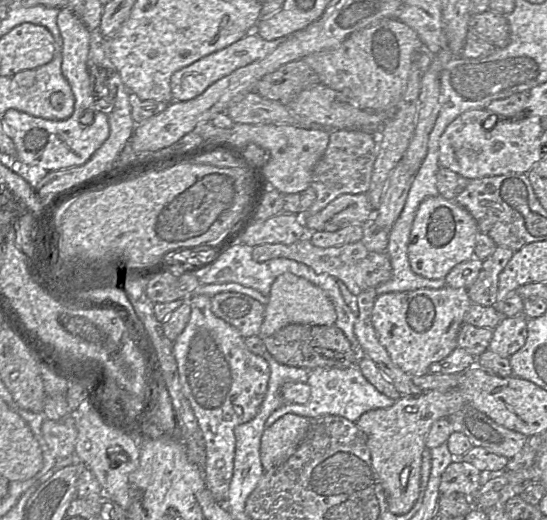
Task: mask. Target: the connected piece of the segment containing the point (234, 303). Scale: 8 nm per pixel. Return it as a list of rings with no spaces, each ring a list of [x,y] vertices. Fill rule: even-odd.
[[[225,291],[211,297],[211,310],[248,338],[259,335],[265,306],[246,294]]]

